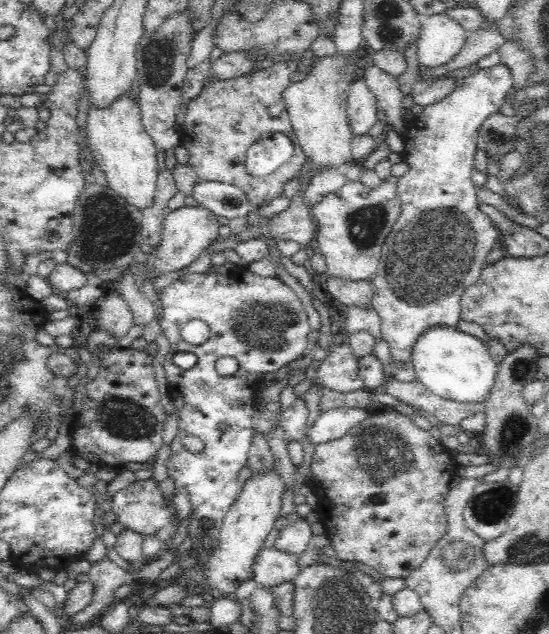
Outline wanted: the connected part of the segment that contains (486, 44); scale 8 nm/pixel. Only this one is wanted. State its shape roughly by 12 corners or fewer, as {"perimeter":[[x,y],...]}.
{"perimeter":[[496,27],[469,32],[450,62],[423,69],[421,80],[453,75],[504,43]]}

